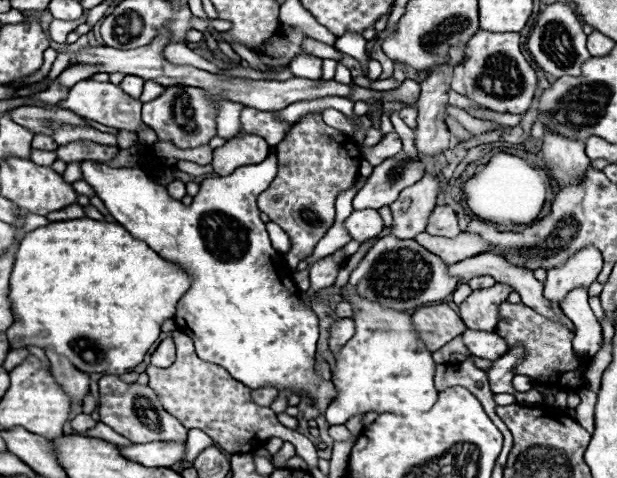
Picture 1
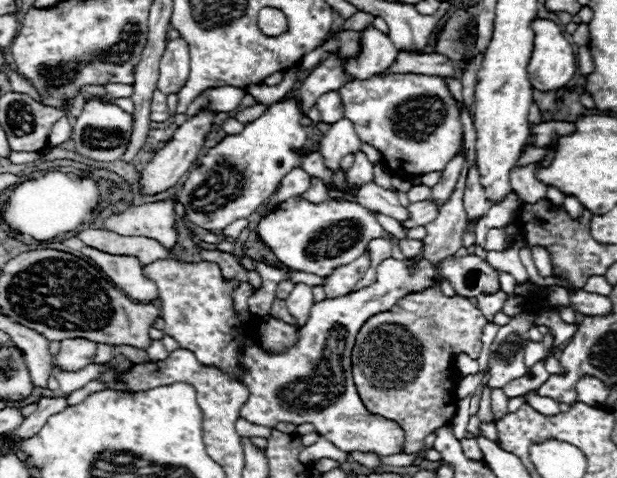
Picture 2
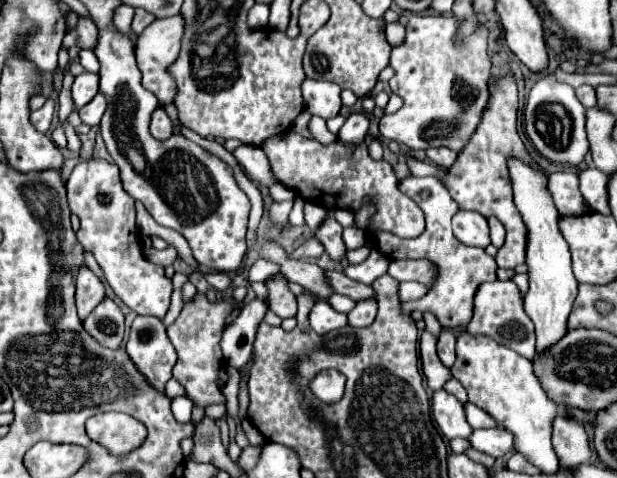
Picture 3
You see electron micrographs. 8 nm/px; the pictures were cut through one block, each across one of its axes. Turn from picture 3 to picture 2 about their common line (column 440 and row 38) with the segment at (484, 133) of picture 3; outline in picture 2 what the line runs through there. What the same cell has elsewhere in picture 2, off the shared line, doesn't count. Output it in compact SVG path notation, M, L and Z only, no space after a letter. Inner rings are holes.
M178 38L178 40L168 40L166 50L160 60L160 78L156 88L160 92L168 94L178 94L180 88L186 84L190 74L190 48L188 44Z

